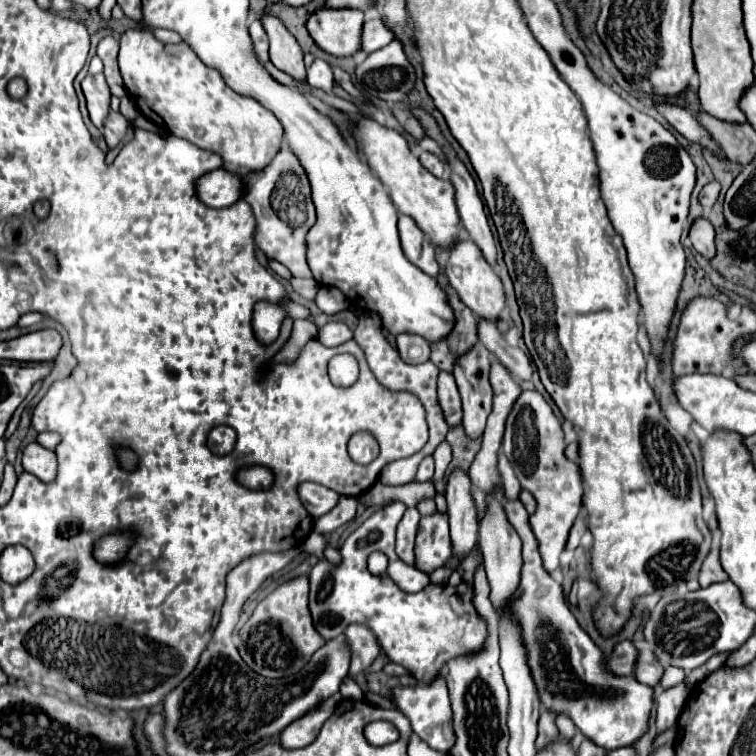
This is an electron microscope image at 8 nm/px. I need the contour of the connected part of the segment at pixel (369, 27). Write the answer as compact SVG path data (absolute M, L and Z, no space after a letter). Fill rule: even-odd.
M367 19L361 29L361 51L373 53L393 41L393 33L383 25L381 19Z

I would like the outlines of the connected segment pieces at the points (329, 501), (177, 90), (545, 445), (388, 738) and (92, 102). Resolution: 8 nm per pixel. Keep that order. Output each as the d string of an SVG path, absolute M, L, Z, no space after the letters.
M303 483L299 487L299 497L305 503L305 509L313 517L321 517L321 515L329 513L339 501L339 495L335 491L325 489L319 483Z
M131 29L131 31L125 31L121 35L119 45L121 45L121 49L119 49L119 69L121 69L127 91L133 97L133 89L143 89L141 97L137 97L137 95L133 97L135 103L149 117L151 117L151 111L153 111L155 121L159 125L165 125L175 137L187 139L193 145L199 145L199 149L219 153L223 159L223 168L235 173L237 177L243 177L251 171L259 171L273 159L273 155L281 147L281 131L283 131L277 117L273 117L273 113L269 109L265 109L257 99L239 95L233 89L229 89L225 85L221 73L217 73L217 69L205 65L187 43L161 45L161 41L155 39L153 31Z
M523 391L515 401L503 435L503 453L515 469L523 489L537 499L537 511L531 515L531 529L539 541L539 553L547 573L559 569L559 555L565 549L569 531L581 511L581 471L577 463L565 457L565 439L549 403L537 391Z
M385 720L369 723L364 729L364 736L373 746L383 746L399 739L397 727Z
M103 73L87 75L81 85L83 85L85 99L87 99L87 109L89 109L91 121L97 129L101 129L103 121L109 115L109 101L111 101L111 93L109 93L109 87L107 87L105 75Z

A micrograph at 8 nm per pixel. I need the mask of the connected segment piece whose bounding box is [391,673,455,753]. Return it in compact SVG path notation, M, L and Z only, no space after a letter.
M445 675L437 677L433 685L411 685L411 687L393 687L391 697L395 701L395 707L411 721L413 733L425 741L431 749L447 753L455 743L455 731L453 731L453 719L451 719L451 705L449 705L449 693L445 685Z

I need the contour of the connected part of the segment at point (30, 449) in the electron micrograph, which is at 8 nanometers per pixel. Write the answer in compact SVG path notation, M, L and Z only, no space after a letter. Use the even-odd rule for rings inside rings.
M29 443L23 449L23 469L45 483L53 481L57 475L57 457L39 443Z

